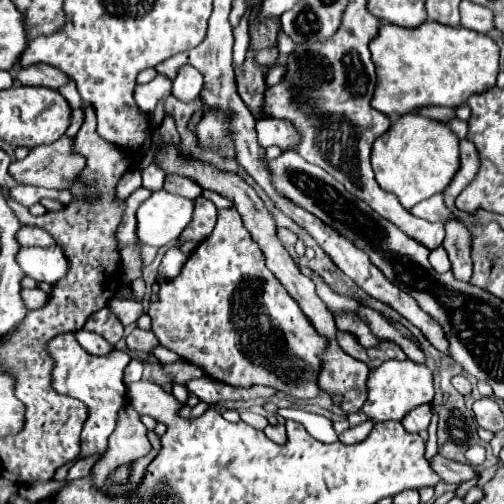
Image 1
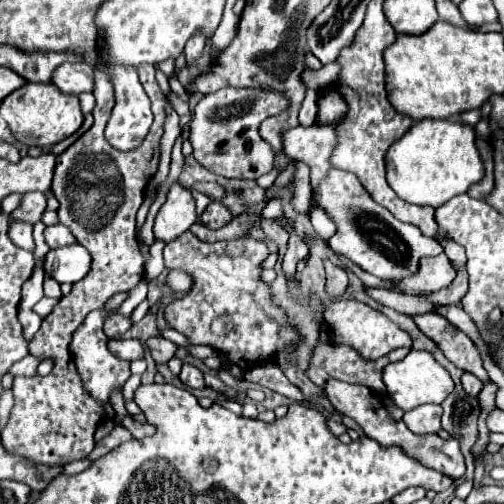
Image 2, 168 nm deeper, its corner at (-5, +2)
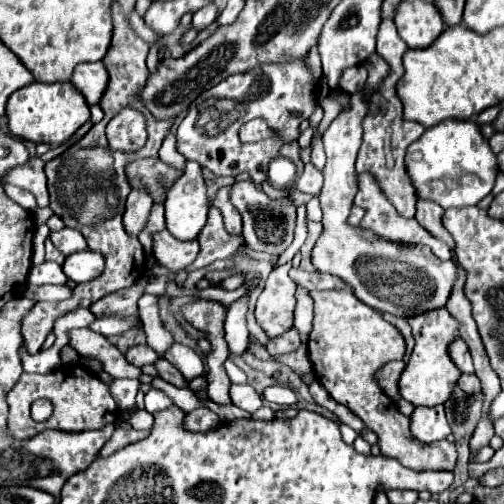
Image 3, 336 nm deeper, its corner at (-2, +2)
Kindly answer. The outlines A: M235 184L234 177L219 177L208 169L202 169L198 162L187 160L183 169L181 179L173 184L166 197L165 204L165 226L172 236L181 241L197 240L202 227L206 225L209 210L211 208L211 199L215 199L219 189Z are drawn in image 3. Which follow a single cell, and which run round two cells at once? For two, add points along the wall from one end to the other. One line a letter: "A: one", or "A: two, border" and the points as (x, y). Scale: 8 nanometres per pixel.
A: two, border (203, 169), (202, 174), (206, 184), (206, 192), (210, 199)

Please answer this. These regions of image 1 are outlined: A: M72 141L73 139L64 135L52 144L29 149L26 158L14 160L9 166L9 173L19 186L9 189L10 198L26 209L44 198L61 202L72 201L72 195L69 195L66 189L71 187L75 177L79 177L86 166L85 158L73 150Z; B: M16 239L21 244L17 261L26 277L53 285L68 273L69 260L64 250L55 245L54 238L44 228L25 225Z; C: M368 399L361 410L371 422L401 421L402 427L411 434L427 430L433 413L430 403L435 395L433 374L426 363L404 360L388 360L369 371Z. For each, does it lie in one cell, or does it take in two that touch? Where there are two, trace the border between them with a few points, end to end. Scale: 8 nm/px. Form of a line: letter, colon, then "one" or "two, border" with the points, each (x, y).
A: two, border (19, 185), (28, 184), (65, 190)
B: two, border (54, 245), (37, 246), (21, 247)
C: two, border (429, 404), (417, 405), (401, 421)

